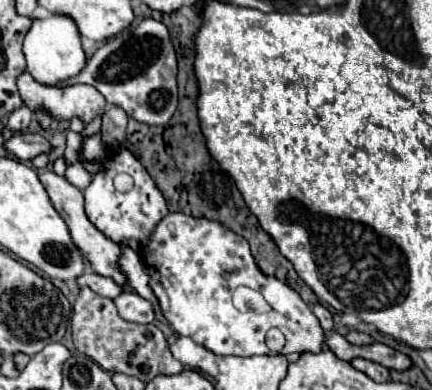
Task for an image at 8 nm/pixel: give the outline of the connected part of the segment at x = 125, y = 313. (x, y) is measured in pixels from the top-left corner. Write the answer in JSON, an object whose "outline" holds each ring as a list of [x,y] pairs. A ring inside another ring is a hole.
{"outline":[[[122,292],[120,298],[114,300],[118,306],[118,312],[124,320],[128,322],[138,322],[138,324],[152,324],[154,322],[154,306],[152,302],[140,298],[134,292]]]}

